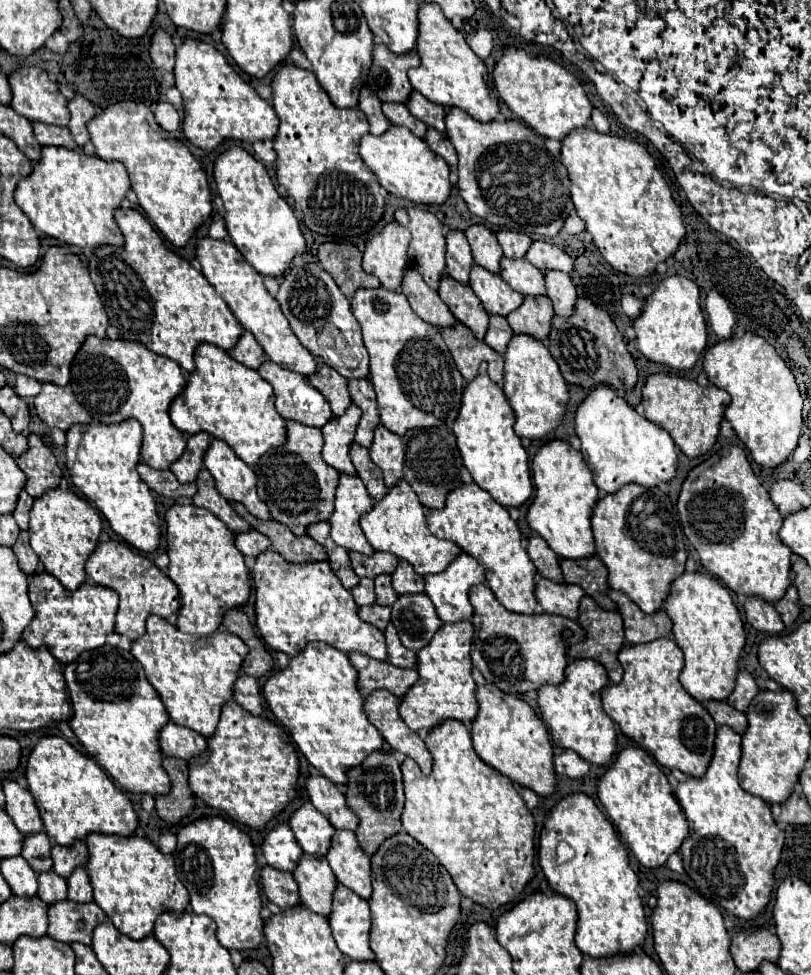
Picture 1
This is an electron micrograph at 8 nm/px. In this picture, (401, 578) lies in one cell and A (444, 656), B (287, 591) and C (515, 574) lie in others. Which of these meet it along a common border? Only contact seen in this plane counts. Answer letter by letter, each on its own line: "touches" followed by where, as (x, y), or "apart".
A: apart
B: apart
C: apart

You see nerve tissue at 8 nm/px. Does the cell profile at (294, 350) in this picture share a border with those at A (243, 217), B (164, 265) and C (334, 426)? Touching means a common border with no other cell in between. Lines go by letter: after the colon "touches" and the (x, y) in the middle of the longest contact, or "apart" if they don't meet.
A: touches (243, 257)
B: touches (222, 299)
C: apart

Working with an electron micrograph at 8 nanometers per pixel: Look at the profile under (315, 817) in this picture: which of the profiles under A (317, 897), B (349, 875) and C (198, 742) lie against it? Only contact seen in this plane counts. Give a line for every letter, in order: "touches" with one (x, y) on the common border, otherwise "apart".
A: touches (314, 853)
B: touches (329, 842)
C: apart

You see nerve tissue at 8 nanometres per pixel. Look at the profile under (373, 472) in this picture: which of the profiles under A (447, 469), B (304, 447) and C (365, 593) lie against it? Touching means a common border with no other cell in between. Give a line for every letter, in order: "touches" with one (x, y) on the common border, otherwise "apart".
A: touches (378, 468)
B: apart
C: apart

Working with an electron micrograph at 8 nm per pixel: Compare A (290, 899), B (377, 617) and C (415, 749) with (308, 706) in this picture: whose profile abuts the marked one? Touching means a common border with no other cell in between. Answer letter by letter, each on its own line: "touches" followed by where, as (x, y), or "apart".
A: apart
B: apart
C: touches (373, 724)

